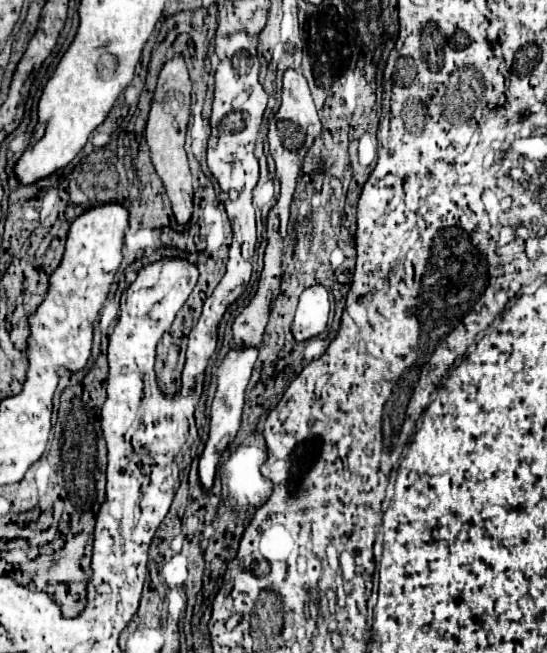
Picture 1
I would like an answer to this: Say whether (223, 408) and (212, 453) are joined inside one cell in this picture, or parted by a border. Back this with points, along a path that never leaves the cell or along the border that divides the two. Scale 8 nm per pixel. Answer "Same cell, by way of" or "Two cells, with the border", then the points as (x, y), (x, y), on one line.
Same cell, by way of (210, 448)

